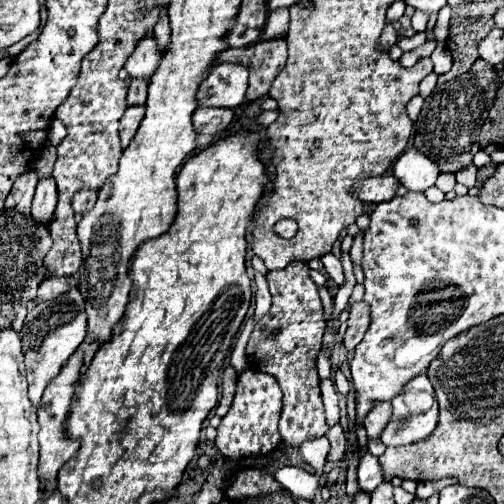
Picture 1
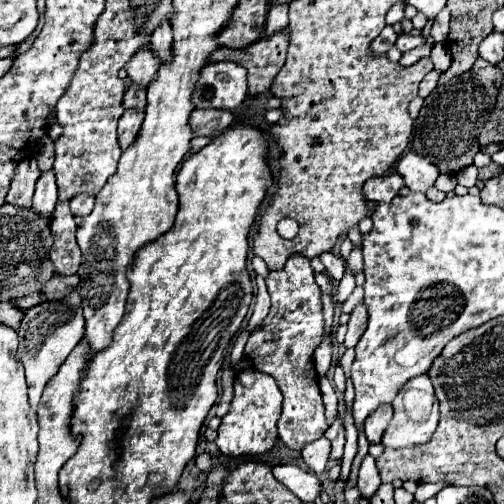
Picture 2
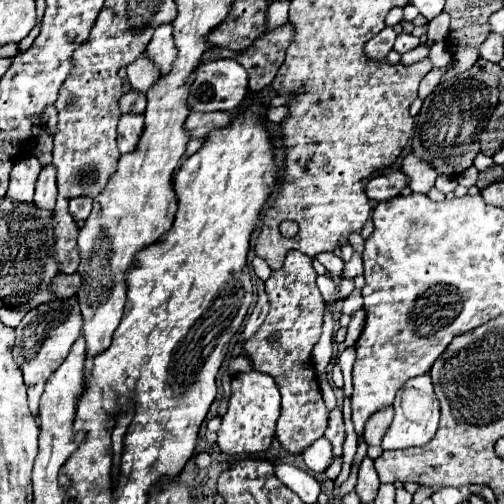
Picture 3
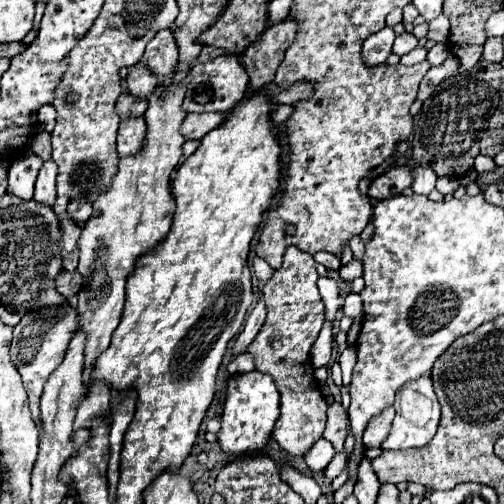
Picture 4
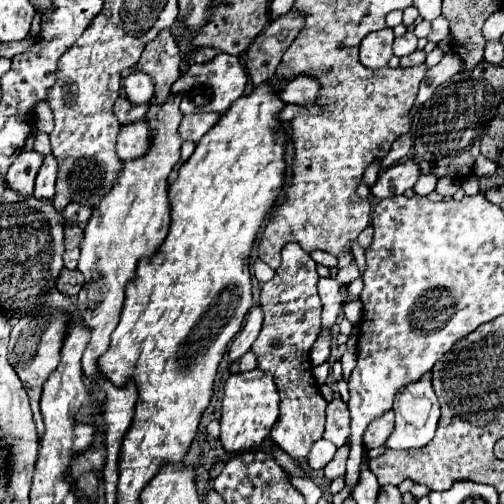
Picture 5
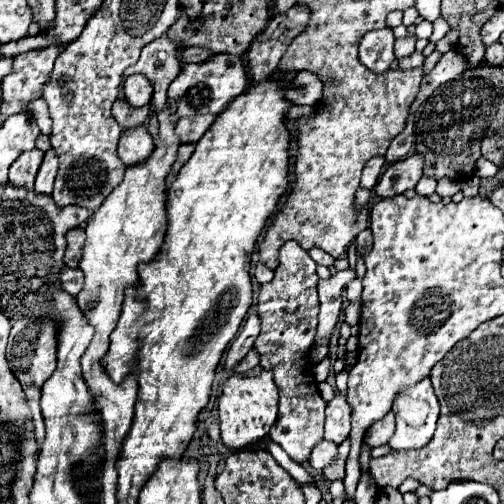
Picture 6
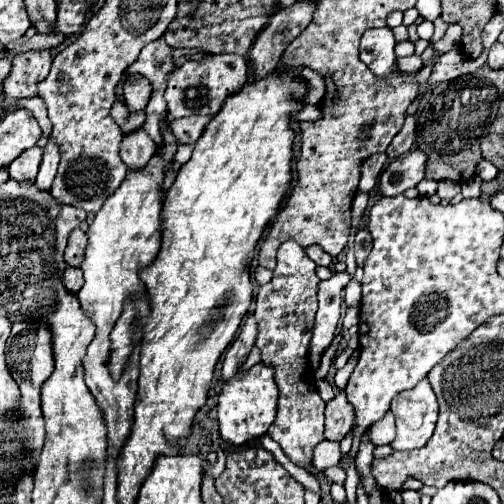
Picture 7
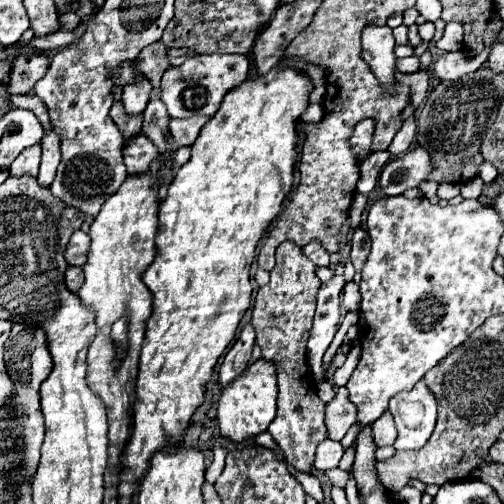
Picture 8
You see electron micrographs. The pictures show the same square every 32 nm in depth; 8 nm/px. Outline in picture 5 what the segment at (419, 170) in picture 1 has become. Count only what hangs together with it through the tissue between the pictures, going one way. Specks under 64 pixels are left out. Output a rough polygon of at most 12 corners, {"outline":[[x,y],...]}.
{"outline":[[422,172],[416,194],[428,196],[436,190],[436,178]]}

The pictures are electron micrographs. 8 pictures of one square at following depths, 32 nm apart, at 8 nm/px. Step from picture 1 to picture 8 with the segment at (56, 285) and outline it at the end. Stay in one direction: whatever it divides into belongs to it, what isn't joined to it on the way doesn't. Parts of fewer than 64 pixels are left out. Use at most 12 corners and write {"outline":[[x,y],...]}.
{"outline":[[82,267],[66,270],[68,290],[78,292],[84,282]]}

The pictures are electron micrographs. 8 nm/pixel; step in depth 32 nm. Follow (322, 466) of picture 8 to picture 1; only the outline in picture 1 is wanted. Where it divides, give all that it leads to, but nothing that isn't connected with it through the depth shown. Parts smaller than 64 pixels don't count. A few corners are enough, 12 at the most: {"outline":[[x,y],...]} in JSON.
{"outline":[[324,436],[300,446],[304,462],[324,474],[330,442]]}

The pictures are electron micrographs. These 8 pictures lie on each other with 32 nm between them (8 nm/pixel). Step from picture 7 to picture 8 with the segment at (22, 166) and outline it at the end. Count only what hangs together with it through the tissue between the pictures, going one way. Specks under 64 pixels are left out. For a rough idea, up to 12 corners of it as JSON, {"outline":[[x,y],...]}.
{"outline":[[40,144],[28,146],[10,166],[12,176],[36,176]]}

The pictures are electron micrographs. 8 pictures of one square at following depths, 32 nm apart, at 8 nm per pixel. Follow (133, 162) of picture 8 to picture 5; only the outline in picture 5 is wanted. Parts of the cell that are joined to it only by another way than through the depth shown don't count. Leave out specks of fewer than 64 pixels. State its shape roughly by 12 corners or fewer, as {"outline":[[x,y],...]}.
{"outline":[[148,122],[120,128],[118,156],[138,160],[150,150]]}

